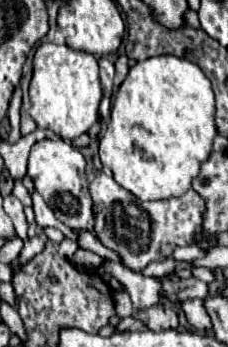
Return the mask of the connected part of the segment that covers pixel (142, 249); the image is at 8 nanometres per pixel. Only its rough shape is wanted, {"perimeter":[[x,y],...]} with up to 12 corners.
{"perimeter":[[103,167],[95,235],[141,273],[193,245],[203,197],[141,201]]}

